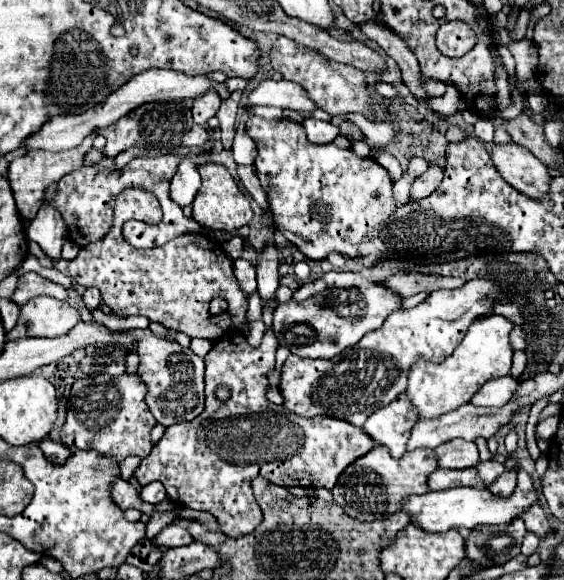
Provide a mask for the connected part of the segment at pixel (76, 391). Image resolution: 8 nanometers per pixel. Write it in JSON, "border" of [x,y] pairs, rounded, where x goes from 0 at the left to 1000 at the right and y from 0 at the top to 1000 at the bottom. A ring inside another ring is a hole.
{"border":[[[245,647],[181,653],[181,660],[170,650],[135,653],[121,688],[117,729],[106,743],[110,764],[128,774],[167,774],[181,788],[199,788],[206,795],[230,784],[259,788],[270,778],[266,740],[277,733],[277,722],[262,709],[255,681],[259,664],[245,653]]]}

